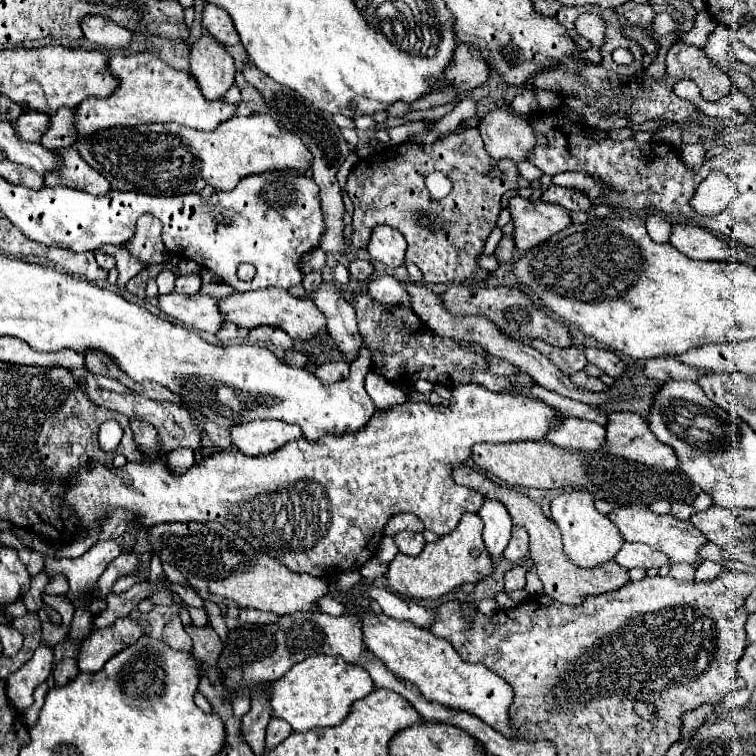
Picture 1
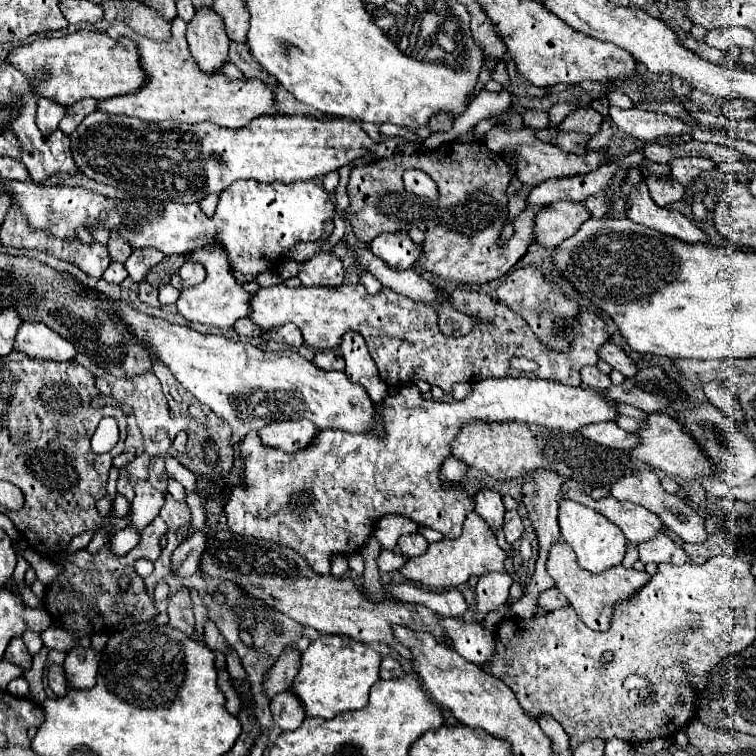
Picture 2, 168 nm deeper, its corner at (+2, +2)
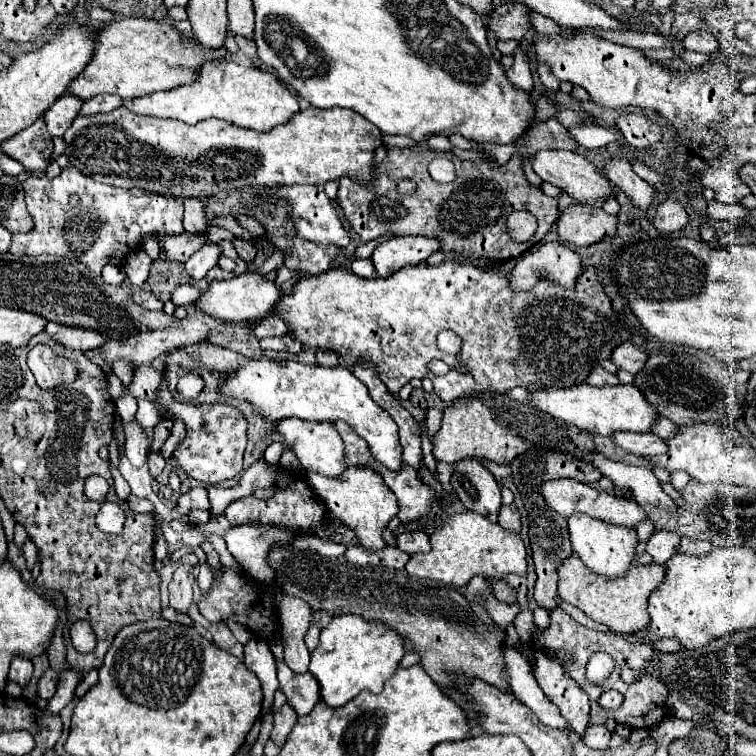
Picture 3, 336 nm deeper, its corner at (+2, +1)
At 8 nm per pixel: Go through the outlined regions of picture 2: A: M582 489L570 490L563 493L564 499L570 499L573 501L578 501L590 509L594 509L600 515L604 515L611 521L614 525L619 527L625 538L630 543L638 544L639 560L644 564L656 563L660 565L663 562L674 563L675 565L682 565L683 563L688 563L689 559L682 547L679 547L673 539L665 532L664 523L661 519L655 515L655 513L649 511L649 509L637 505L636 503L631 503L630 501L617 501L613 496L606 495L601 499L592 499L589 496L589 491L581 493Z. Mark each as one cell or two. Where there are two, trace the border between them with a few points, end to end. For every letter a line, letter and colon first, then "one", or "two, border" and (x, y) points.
A: two, border (664, 531), (659, 531), (646, 541), (637, 543)

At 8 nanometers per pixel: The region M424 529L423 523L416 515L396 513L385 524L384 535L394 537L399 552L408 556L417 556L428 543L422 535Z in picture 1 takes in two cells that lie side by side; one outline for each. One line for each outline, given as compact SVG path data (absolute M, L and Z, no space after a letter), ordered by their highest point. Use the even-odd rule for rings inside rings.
M396 513L385 524L384 535L394 537L396 533L400 533L401 531L422 532L424 529L423 523L416 515L411 513Z
M401 531L394 535L395 544L399 548L399 552L404 553L408 556L417 556L421 554L425 544L428 543L425 541L422 532L414 531Z

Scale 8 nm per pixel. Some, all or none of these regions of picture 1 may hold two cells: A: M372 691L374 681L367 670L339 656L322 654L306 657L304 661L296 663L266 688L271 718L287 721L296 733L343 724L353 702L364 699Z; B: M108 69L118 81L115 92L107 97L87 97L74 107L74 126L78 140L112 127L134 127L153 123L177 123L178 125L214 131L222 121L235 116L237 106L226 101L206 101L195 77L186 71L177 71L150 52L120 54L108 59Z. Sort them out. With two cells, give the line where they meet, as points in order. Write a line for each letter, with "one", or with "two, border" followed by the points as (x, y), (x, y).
A: one
B: one

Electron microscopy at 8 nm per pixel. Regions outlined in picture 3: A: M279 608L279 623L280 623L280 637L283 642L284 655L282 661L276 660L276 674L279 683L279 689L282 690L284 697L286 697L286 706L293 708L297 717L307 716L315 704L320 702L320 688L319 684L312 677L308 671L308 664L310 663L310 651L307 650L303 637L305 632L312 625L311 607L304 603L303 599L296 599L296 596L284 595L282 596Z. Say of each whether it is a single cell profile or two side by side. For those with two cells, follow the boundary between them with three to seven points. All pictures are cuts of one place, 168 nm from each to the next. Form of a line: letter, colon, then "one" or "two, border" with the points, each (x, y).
A: two, border (282, 661), (295, 672), (307, 671)

